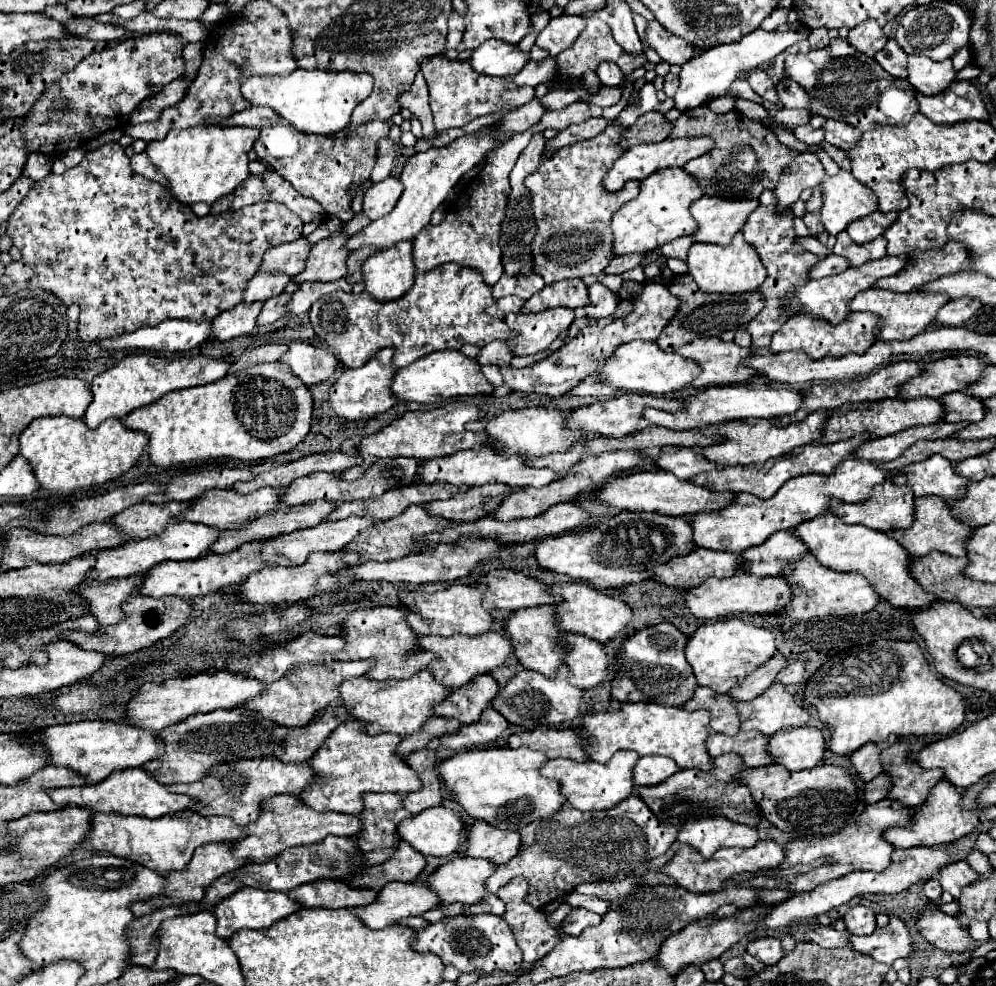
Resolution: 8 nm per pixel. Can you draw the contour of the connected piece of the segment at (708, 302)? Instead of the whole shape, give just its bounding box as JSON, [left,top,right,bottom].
[647,273,765,351]

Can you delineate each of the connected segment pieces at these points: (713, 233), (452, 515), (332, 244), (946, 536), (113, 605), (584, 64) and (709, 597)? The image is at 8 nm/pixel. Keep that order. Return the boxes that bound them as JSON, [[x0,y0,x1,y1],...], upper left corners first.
[[691,195,759,245],[423,485,483,523],[293,233,349,281],[891,497,971,557],[73,575,143,625],[557,15,647,79],[685,573,791,619]]

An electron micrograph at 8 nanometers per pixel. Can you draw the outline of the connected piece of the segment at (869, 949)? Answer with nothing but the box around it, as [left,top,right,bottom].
[849,915,913,963]

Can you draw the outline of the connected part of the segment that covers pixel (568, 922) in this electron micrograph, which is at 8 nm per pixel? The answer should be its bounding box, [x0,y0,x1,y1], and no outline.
[561,909,601,937]

